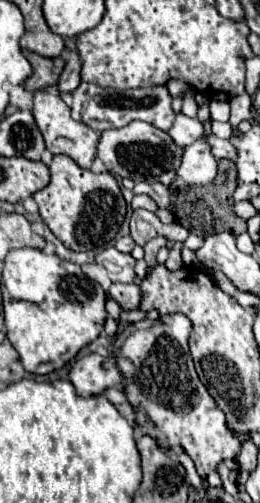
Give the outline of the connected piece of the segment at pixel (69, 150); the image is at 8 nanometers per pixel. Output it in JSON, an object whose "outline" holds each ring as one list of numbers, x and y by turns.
{"outline":[[38,90,34,92,34,118,36,118,36,124,44,136,44,142,46,142,46,150,50,154,64,154,64,156,70,156,78,166,90,170,94,158,96,158,96,146,98,146,98,140,100,140,100,132,88,128,84,122,76,122,72,120,70,116,70,108,66,106,66,102,50,92,50,90]]}

